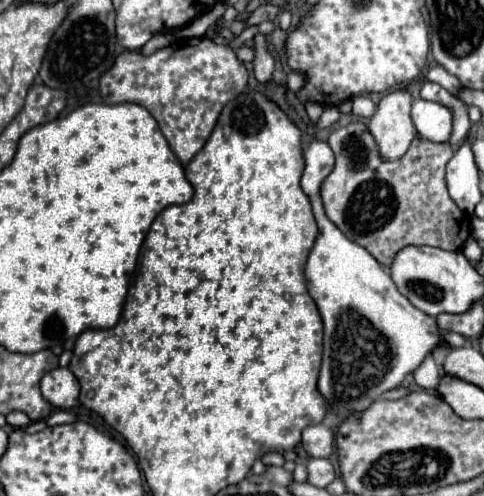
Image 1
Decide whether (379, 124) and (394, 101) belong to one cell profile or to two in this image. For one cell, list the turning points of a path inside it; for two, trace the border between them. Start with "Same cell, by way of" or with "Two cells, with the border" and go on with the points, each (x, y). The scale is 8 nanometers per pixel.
Same cell, by way of (384, 113)

